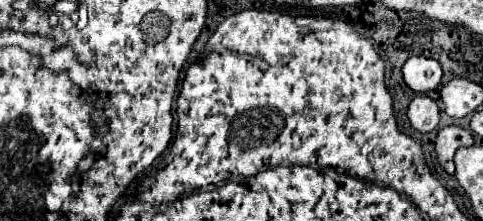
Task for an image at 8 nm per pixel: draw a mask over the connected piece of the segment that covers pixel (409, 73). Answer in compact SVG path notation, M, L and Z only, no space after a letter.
M410 57L402 67L402 77L412 91L426 93L426 91L434 91L440 85L442 69L436 59Z

